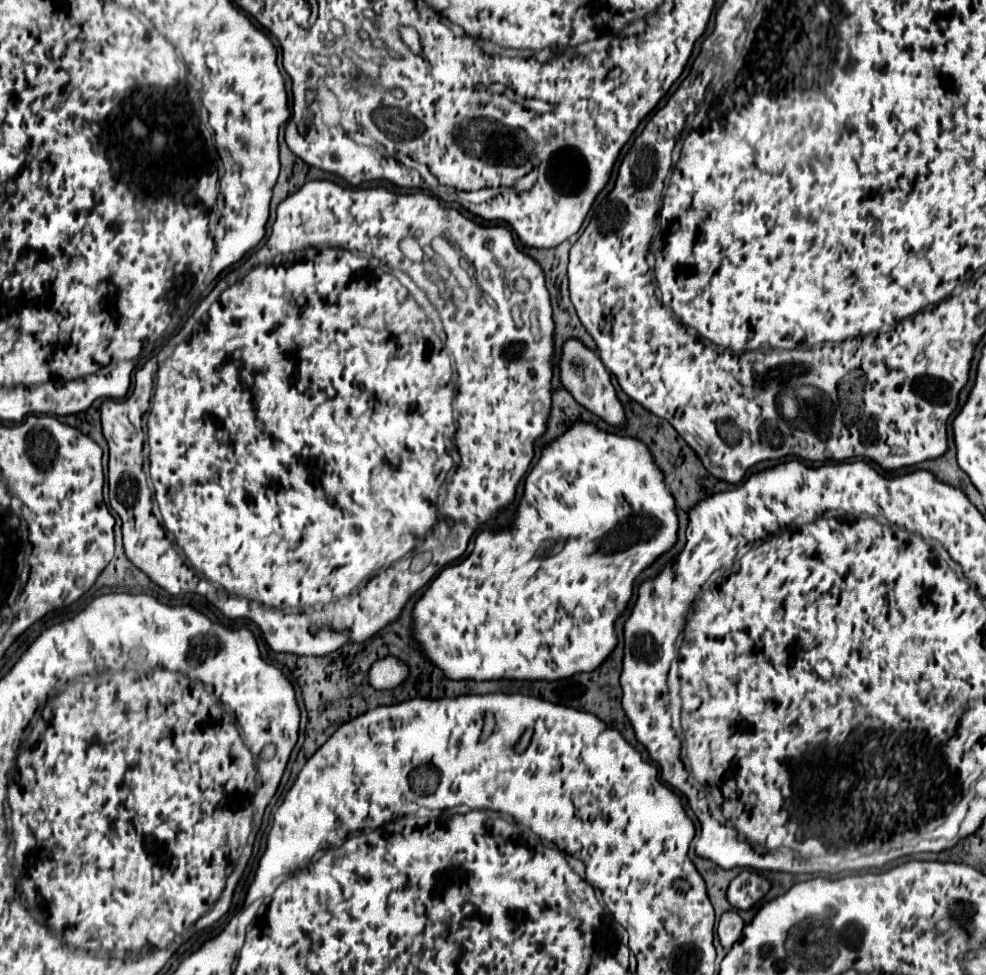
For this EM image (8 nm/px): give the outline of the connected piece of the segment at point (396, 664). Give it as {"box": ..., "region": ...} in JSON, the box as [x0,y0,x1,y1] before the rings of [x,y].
{"box":[372,659,408,687],"region":[[[380,659],[376,667],[372,667],[372,687],[396,687],[400,685],[400,679],[408,677],[408,667],[400,663],[398,659]]]}

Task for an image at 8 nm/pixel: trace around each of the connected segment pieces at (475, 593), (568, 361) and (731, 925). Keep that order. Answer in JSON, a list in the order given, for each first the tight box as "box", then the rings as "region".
[{"box":[412,421,678,681],"region":[[[574,421],[560,437],[552,439],[550,443],[542,447],[542,455],[536,467],[526,475],[524,495],[518,503],[516,517],[508,521],[508,525],[502,529],[496,529],[496,531],[484,529],[474,541],[474,551],[460,563],[444,567],[440,575],[432,581],[432,585],[426,589],[426,593],[416,601],[412,609],[412,639],[418,641],[422,655],[434,667],[438,667],[446,679],[452,679],[452,681],[464,681],[464,679],[470,679],[470,681],[492,681],[492,679],[560,681],[576,673],[590,673],[598,669],[618,645],[614,621],[624,613],[624,609],[630,603],[634,579],[642,571],[646,571],[660,555],[670,551],[676,541],[678,541],[676,501],[648,445],[644,445],[640,439],[602,431],[588,421]]]},{"box":[558,337,626,425],"region":[[[570,337],[570,339],[564,341],[562,351],[560,351],[558,369],[560,369],[562,385],[566,387],[566,391],[570,391],[570,395],[580,405],[584,405],[586,409],[590,409],[592,413],[596,413],[600,419],[604,419],[610,425],[624,425],[626,423],[624,409],[622,409],[618,397],[616,397],[608,369],[600,363],[600,357],[592,349],[588,349],[580,339]]]},{"box":[718,911,744,949],"region":[[[726,911],[720,917],[720,923],[718,923],[718,939],[720,939],[720,943],[722,943],[724,949],[730,949],[734,945],[734,941],[742,933],[742,927],[744,927],[744,921],[742,921],[742,917],[736,911]]]}]

